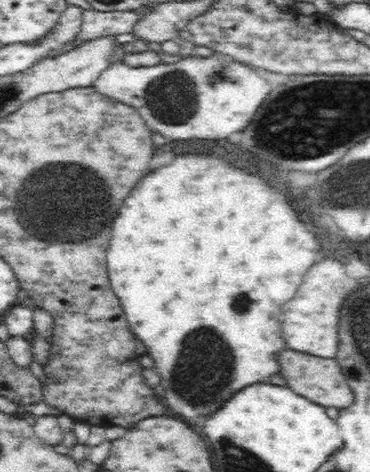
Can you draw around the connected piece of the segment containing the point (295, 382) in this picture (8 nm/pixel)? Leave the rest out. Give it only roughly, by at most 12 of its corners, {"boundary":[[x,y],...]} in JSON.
{"boundary":[[293,350],[279,357],[295,393],[344,410],[354,393],[336,358]]}

